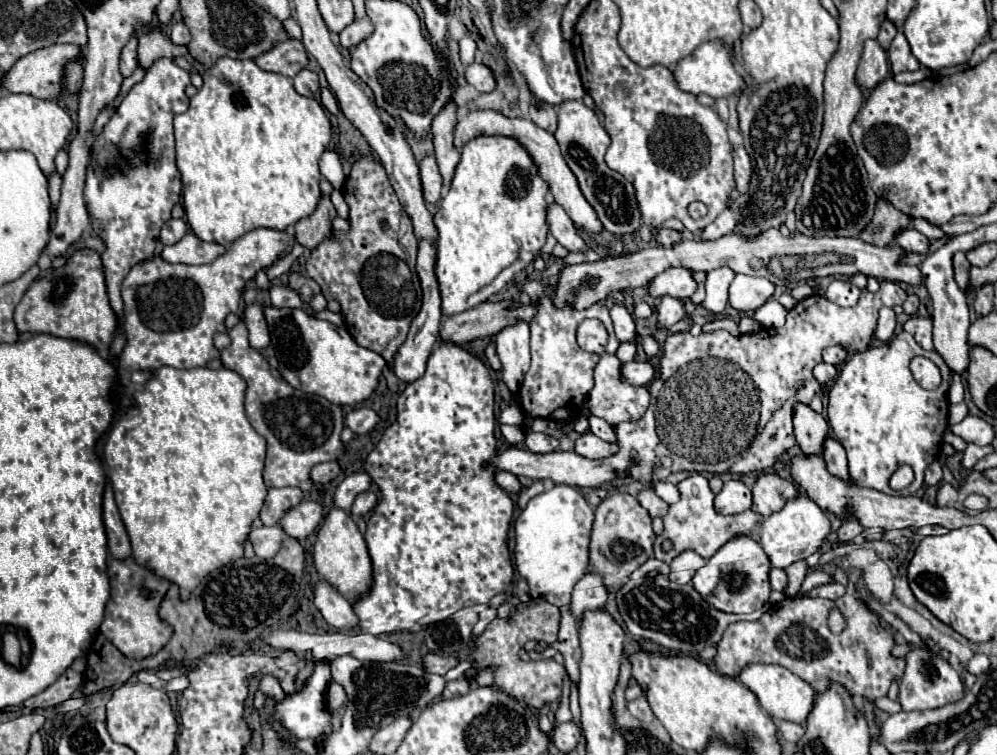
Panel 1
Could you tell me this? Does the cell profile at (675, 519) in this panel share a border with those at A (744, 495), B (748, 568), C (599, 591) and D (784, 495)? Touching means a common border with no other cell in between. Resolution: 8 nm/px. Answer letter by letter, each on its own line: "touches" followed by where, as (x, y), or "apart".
A: touches (725, 513)
B: touches (728, 541)
C: apart
D: touches (758, 512)

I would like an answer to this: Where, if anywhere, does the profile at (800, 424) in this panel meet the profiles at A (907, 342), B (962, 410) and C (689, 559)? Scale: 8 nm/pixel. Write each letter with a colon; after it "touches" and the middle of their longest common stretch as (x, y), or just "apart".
A: touches (829, 427)
B: apart
C: apart

